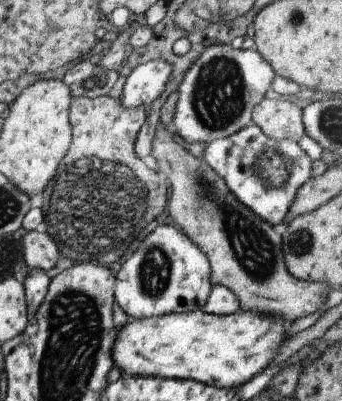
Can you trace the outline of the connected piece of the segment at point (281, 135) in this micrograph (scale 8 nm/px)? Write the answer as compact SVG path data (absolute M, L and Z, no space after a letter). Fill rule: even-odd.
M264 98L254 108L252 123L270 139L292 139L296 142L305 134L303 107L292 98Z

